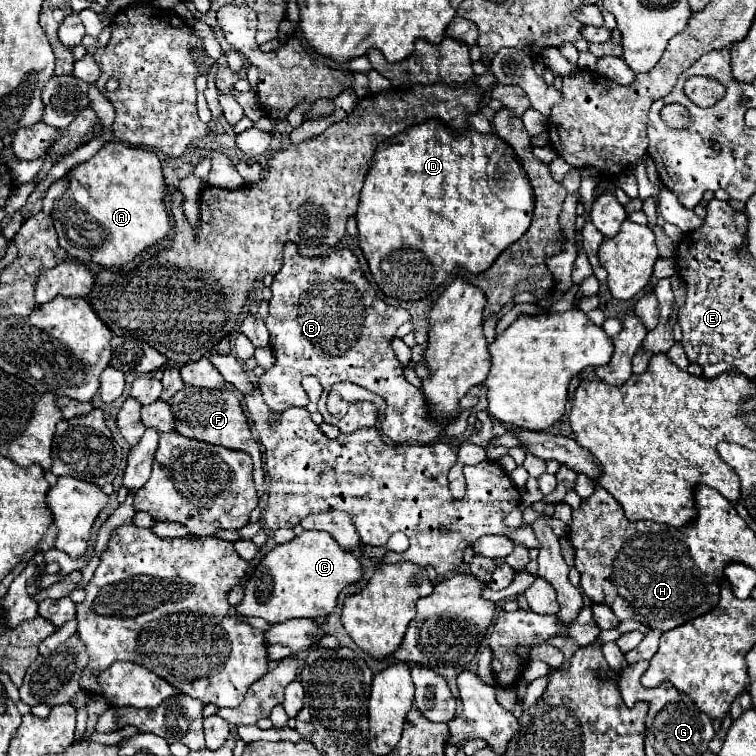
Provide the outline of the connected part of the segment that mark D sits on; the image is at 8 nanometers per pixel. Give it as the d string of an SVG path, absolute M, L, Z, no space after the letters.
M438 121L414 125L378 145L360 195L356 223L358 245L378 289L386 297L400 301L424 299L436 291L454 269L478 275L486 271L508 245L526 233L532 221L532 209L510 209L510 205L502 205L502 201L490 193L486 161L490 161L494 145L498 145L498 137L494 133L482 135L468 129L464 135L454 135Z

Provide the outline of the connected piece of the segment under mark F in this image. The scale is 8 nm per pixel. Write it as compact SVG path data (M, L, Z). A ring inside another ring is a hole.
M184 387L180 389L172 401L170 401L172 413L174 413L174 431L182 437L190 437L196 441L206 441L212 445L222 445L226 449L244 451L250 453L254 459L254 465L260 465L260 445L252 439L252 433L246 423L244 409L240 405L240 399L234 391L222 391L222 389L200 389L200 387Z

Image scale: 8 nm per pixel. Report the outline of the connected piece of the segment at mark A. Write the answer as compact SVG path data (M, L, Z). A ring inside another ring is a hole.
M108 141L90 161L70 169L66 177L68 189L56 199L50 217L58 233L58 245L70 257L110 269L126 265L144 249L166 239L170 231L162 203L166 183L160 161L152 151Z

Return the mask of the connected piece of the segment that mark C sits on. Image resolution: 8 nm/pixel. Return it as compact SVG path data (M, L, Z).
M304 531L284 545L276 545L246 581L246 593L238 605L238 615L262 617L270 625L288 619L328 617L344 587L362 579L362 563L354 551L342 549L326 531Z

